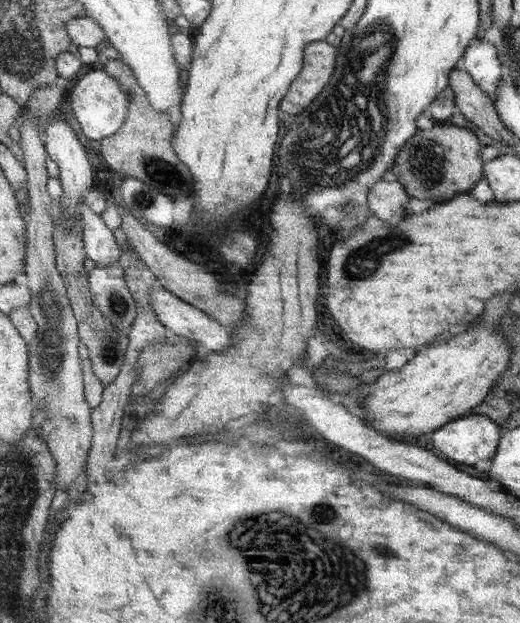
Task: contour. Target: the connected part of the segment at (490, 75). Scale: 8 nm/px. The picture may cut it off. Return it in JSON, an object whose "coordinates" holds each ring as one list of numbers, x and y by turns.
{"coordinates":[[482,38,476,39,465,51,461,68,466,70,485,92,495,95,502,80,502,62,496,45]]}

